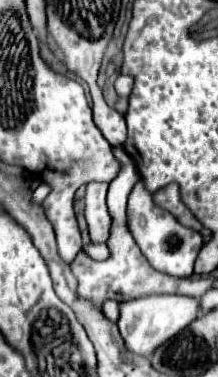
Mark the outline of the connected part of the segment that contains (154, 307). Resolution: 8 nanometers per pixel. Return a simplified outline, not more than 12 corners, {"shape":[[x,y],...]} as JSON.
{"shape":[[153,294],[119,304],[131,352],[151,356],[201,316],[197,298]]}

